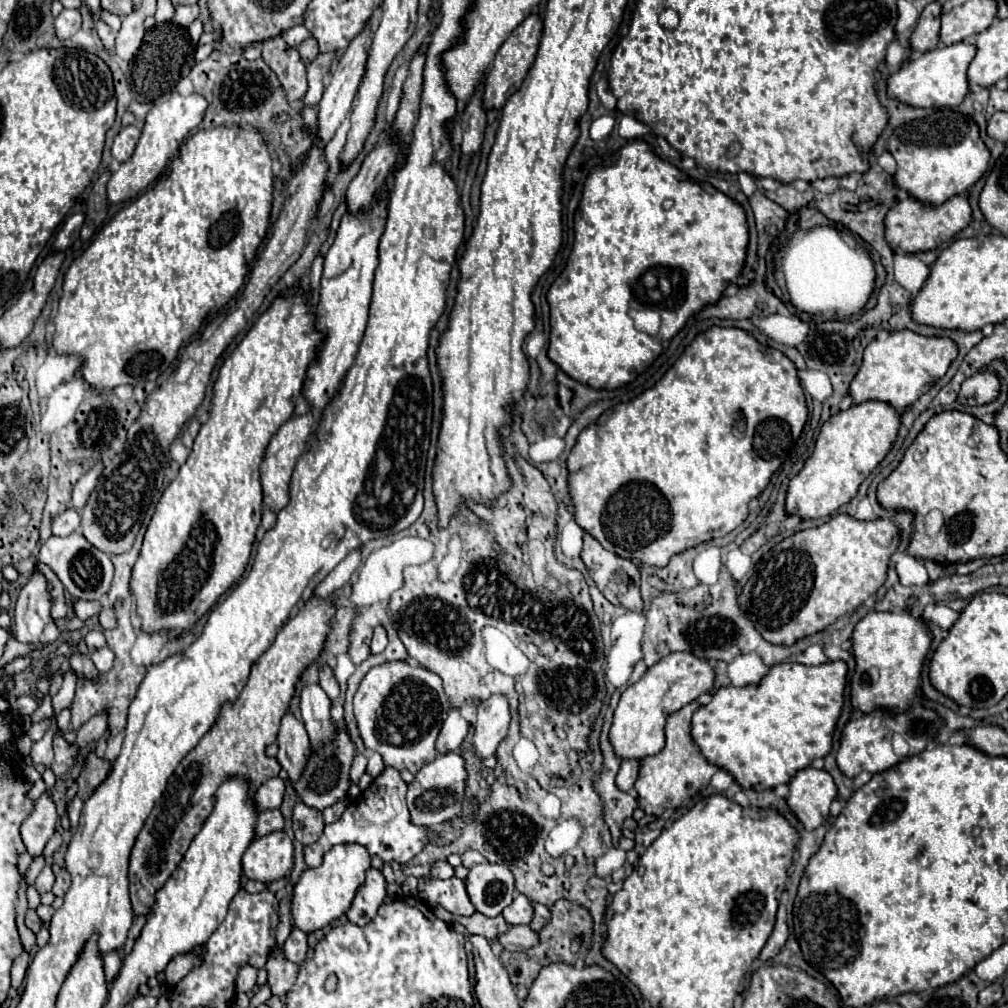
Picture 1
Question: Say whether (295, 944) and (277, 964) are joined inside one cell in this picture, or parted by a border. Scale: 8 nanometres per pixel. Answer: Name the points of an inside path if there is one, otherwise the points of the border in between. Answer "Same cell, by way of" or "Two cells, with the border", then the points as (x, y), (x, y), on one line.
Two cells, with the border (283, 946), (286, 958), (290, 962), (299, 965)

